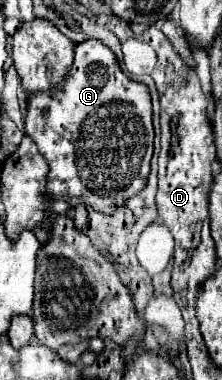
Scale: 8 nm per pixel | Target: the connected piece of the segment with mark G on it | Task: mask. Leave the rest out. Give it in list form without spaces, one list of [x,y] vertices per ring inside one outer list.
[[[84,40],[74,48],[74,64],[66,80],[50,92],[32,94],[26,108],[26,134],[50,164],[48,192],[56,198],[76,196],[86,206],[110,214],[128,198],[136,196],[148,180],[152,158],[152,102],[146,84],[130,80],[114,56],[100,40]]]

